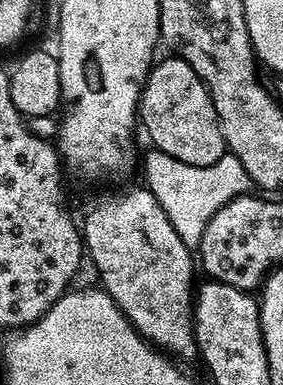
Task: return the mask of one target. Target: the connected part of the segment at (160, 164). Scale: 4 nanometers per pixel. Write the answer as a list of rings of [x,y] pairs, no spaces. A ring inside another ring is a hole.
[[[151,147],[148,150],[141,157],[143,177],[147,180],[144,181],[145,188],[153,195],[153,199],[157,199],[161,211],[169,215],[173,231],[181,235],[181,243],[188,247],[199,246],[209,219],[213,219],[213,215],[217,215],[217,211],[225,207],[225,203],[235,197],[244,196],[250,190],[247,188],[252,188],[250,175],[232,153],[224,153],[221,159],[217,159],[217,163],[209,163],[209,167],[193,167],[165,155],[165,151],[160,149]]]

